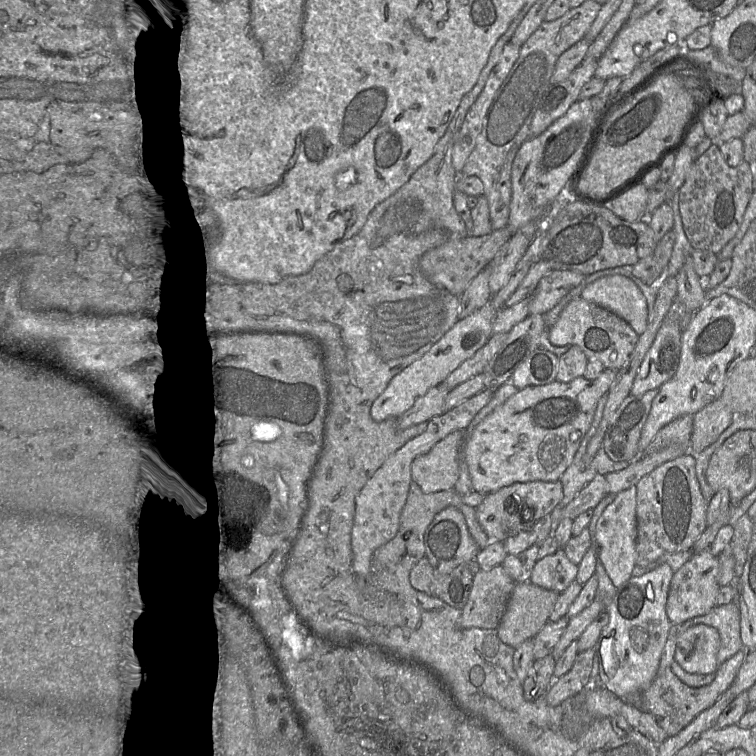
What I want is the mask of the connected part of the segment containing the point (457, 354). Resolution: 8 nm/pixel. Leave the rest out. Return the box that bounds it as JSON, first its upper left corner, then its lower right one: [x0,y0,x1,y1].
[371,300,498,422]

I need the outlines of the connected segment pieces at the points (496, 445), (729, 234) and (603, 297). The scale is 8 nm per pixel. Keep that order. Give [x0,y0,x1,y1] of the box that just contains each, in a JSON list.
[[461,369,616,495],[678,142,754,254],[581,274,647,335]]

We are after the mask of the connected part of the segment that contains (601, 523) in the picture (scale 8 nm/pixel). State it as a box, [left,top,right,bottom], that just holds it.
[596,485,637,586]

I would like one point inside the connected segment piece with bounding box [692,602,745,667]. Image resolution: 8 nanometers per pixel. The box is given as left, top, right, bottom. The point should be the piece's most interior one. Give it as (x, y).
(725, 619)

